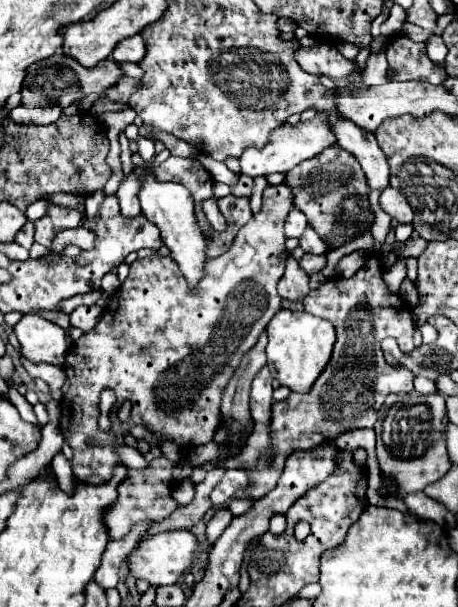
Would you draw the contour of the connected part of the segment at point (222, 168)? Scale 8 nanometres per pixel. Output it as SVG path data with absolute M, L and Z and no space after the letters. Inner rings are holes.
M200 155L198 159L200 159L200 163L202 163L210 173L212 173L212 177L214 177L216 181L222 181L222 183L226 183L226 185L230 185L230 187L238 183L240 175L234 173L234 171L230 171L222 161L212 159L210 155Z

